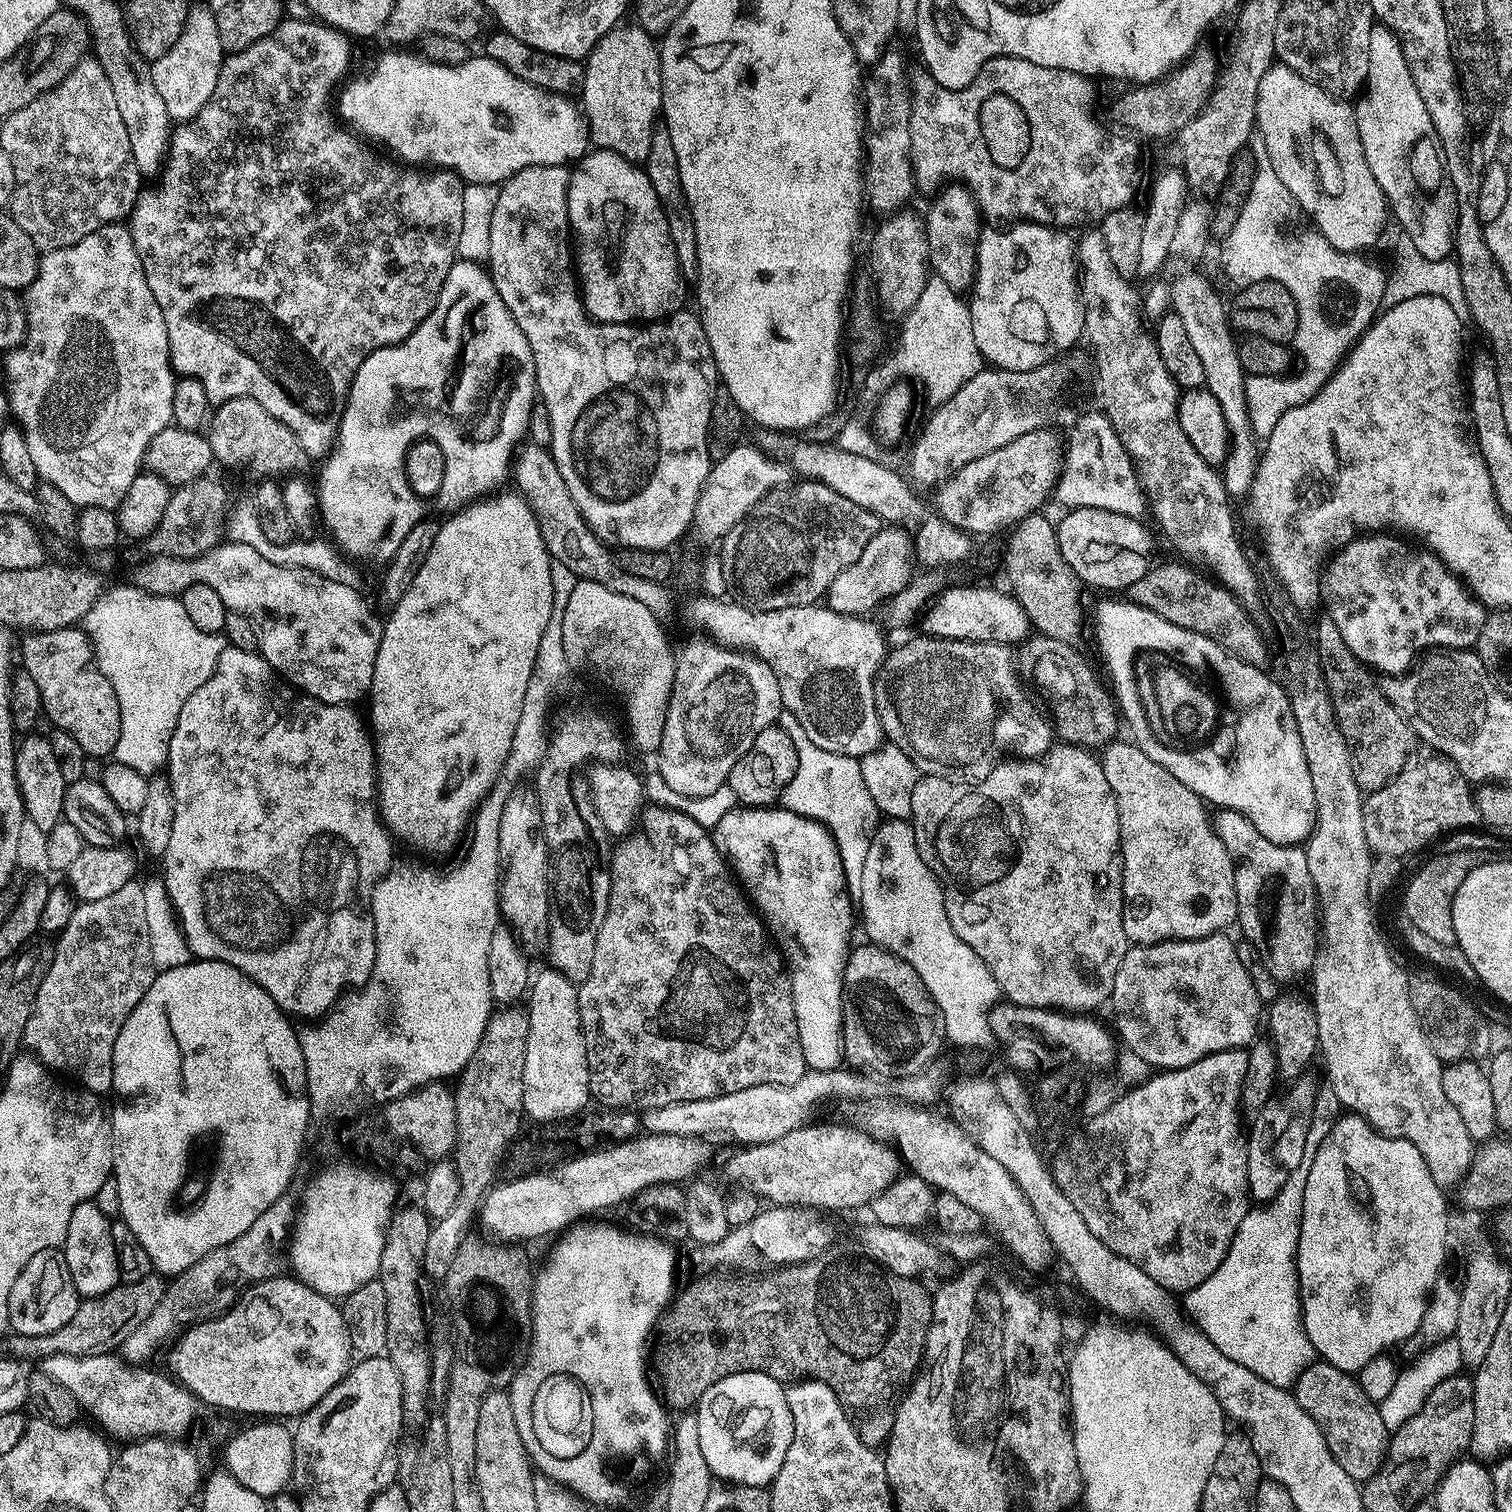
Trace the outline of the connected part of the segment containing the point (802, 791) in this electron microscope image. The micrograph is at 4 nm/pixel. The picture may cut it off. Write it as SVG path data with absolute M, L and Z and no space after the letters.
M781 711L778 724L786 730L786 734L790 734L790 742L794 742L798 750L798 766L794 770L794 778L784 787L779 803L794 814L817 820L831 832L840 851L848 894L852 898L859 897L866 854L870 851L870 842L876 828L882 822L881 812L876 808L862 780L860 761L854 756L834 754L814 746L794 714Z

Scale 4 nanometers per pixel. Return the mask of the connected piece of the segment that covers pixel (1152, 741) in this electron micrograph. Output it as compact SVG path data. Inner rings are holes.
M1131 598L1097 602L1096 648L1100 651L1100 660L1104 663L1105 670L1108 671L1106 680L1123 723L1132 731L1131 739L1150 758L1154 758L1158 766L1170 770L1170 774L1174 774L1174 778L1178 778L1182 786L1190 786L1190 790L1194 790L1194 794L1198 794L1200 799L1209 805L1217 809L1232 808L1250 822L1254 822L1256 829L1266 838L1270 838L1270 842L1300 846L1307 841L1312 835L1312 828L1316 825L1314 782L1310 778L1310 766L1306 766L1302 738L1298 738L1292 707L1285 685L1281 681L1279 684L1278 681L1271 680L1265 669L1250 666L1250 662L1242 662L1242 658L1218 646L1218 642L1206 638L1206 634L1194 634L1194 630L1174 626L1174 622L1166 622L1162 614L1154 614L1154 610L1144 608ZM1145 650L1162 652L1165 657L1172 659L1173 656L1184 664L1208 664L1209 670L1220 679L1232 709L1225 716L1223 713L1222 723L1210 742L1191 750L1171 748L1158 739L1154 730L1150 730L1150 722L1146 718L1146 710L1142 706L1142 698L1136 685L1136 657Z

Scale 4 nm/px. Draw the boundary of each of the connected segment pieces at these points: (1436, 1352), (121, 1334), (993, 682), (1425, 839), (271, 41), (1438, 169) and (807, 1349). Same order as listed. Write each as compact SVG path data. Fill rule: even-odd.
M1442 1276L1433 1288L1433 1294L1429 1297L1428 1308L1423 1316L1419 1333L1421 1338L1423 1337L1430 1344L1436 1344L1446 1338L1448 1339L1432 1347L1410 1368L1405 1371L1403 1369L1397 1375L1390 1394L1380 1404L1383 1421L1386 1423L1388 1431L1393 1432L1400 1429L1410 1418L1416 1416L1418 1410L1425 1404L1425 1399L1429 1397L1430 1391L1438 1386L1438 1382L1445 1381L1446 1378L1457 1375L1461 1371L1463 1362L1460 1356L1460 1346L1454 1337L1460 1300L1459 1287L1456 1284L1455 1286L1449 1284L1447 1277Z
M153 1274L141 1278L139 1282L118 1283L114 1290L106 1290L101 1296L90 1296L81 1299L78 1310L74 1310L74 1318L66 1322L54 1334L41 1336L13 1335L11 1355L16 1358L36 1356L43 1358L54 1354L74 1354L75 1356L97 1356L98 1354L112 1354L123 1349L126 1338L150 1318L151 1312L162 1302L166 1280L163 1275Z
M919 634L913 640L905 642L901 648L893 647L884 659L884 667L876 677L876 705L880 715L880 724L884 728L885 737L893 745L901 748L926 776L941 776L957 782L975 782L985 780L995 770L996 765L1005 758L1039 758L1053 747L1054 724L1036 709L1034 701L1028 697L1020 676L1016 673L1016 664L1012 661L1013 649L1006 644L983 644L977 640L943 640L937 636Z
M1424 750L1421 756L1409 756L1400 773L1382 790L1367 793L1363 802L1362 830L1366 830L1366 842L1376 856L1408 858L1411 852L1426 847L1443 832L1481 823L1473 785L1452 761L1431 750Z
M285 18L281 20L272 33L250 46L246 50L229 55L224 61L222 70L218 74L218 86L206 102L206 106L196 115L193 122L184 122L179 125L172 133L172 146L170 155L166 161L166 175L163 177L164 185L160 188L160 196L156 192L141 191L139 200L136 201L136 207L133 208L130 217L130 227L134 246L142 258L142 266L146 274L146 282L150 282L150 291L154 293L154 298L158 298L158 306L162 306L162 318L166 318L166 334L170 342L170 354L172 355L172 367L180 376L193 376L206 386L206 394L213 405L226 402L230 398L252 397L268 413L274 414L276 418L294 434L298 439L298 444L302 446L305 457L309 459L323 459L331 449L335 436L338 431L340 416L344 411L344 404L347 400L348 390L352 384L352 378L357 373L358 366L373 352L374 349L385 348L386 345L400 344L410 333L420 325L430 310L437 304L438 294L442 290L442 282L446 282L446 274L450 274L453 264L458 257L458 234L462 234L462 194L464 193L465 181L461 180L454 172L445 172L443 170L430 170L427 175L422 170L407 170L405 167L392 164L379 164L372 160L368 152L359 144L351 131L335 128L332 125L332 118L328 114L328 95L345 79L344 71L348 68L348 44L349 37L345 36L337 28L330 28L327 24L317 22L315 19L291 20Z
M1379 22L1373 23L1370 30L1368 79L1362 89L1362 95L1355 101L1354 111L1358 138L1366 154L1366 166L1370 166L1374 182L1378 182L1382 194L1388 199L1389 209L1394 213L1399 230L1410 236L1410 240L1423 257L1449 259L1456 243L1456 195L1448 177L1448 168L1444 165L1444 147L1438 138L1438 130L1434 130L1430 110L1426 110L1426 102L1422 102L1422 94L1418 94L1418 86L1414 86L1414 78L1410 74L1410 66L1406 62L1400 39L1391 28Z
M809 1262L806 1264L789 1264L777 1267L770 1276L762 1280L748 1280L745 1284L739 1284L736 1280L708 1280L712 1278L698 1278L685 1292L677 1291L674 1299L661 1313L656 1321L654 1329L654 1341L656 1345L650 1348L650 1368L654 1373L655 1383L658 1385L659 1395L663 1403L673 1413L683 1414L695 1409L702 1394L714 1386L714 1382L722 1382L730 1374L742 1374L743 1372L761 1372L770 1378L781 1382L795 1382L801 1378L811 1378L826 1382L830 1390L838 1398L838 1402L848 1415L848 1421L854 1426L858 1438L866 1446L879 1449L887 1445L888 1435L896 1421L896 1411L900 1405L901 1393L912 1383L924 1358L924 1344L928 1341L928 1328L932 1325L932 1296L922 1285L916 1284L915 1279L907 1276L894 1276L883 1270L873 1270L871 1267L859 1268L856 1264L824 1264Z

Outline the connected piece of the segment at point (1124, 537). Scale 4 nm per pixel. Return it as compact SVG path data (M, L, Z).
M1073 508L1063 513L1065 516L1055 525L1058 546L1061 547L1062 557L1065 558L1071 570L1085 585L1092 588L1124 588L1131 589L1138 578L1147 574L1153 567L1152 560L1152 536L1148 528L1135 516L1118 514L1110 510L1098 510L1097 508Z

